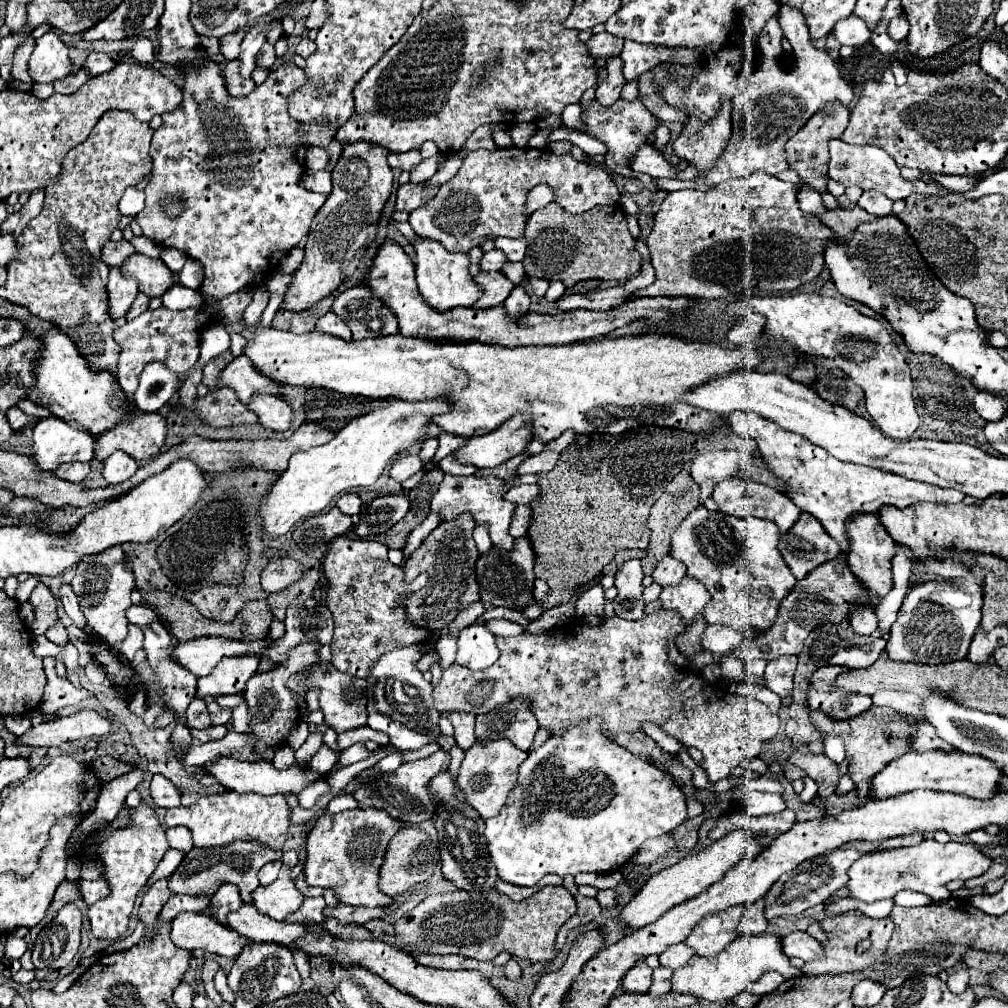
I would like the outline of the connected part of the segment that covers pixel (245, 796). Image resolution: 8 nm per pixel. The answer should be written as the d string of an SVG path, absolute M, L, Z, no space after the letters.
M225 791L217 795L205 795L189 807L167 809L165 825L185 825L193 831L195 847L225 847L233 841L257 841L273 851L283 849L289 831L289 807L285 797L265 797L259 793L235 793Z

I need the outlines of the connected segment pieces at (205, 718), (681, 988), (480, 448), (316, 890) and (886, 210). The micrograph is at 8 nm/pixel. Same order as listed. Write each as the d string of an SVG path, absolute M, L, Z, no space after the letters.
M193 699L189 709L187 709L187 725L191 729L207 729L211 727L211 719L209 719L209 711L203 699Z
M761 933L751 937L737 937L727 949L723 949L715 957L693 955L683 967L673 973L673 991L675 993L691 993L699 999L707 1001L731 1001L739 993L747 991L765 971L779 971L785 979L801 975L801 969L791 967L789 957L783 953L781 937L775 933Z
M509 419L505 427L499 427L493 433L465 439L453 455L459 463L473 465L477 469L499 467L507 459L523 453L529 441L529 427L525 427L525 419Z
M303 871L295 877L295 887L297 887L305 897L309 897L309 895L323 895L323 889L321 889L321 887L311 887L311 885L307 883Z
M863 191L861 199L857 201L867 213L881 217L881 215L889 215L893 209L893 201L889 197L885 197L883 193L877 191Z

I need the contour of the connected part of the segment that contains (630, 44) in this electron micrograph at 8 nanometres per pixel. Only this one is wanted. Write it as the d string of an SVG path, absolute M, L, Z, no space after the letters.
M625 41L621 59L623 59L623 75L627 81L639 77L647 69L653 69L661 63L681 63L681 65L695 65L699 51L695 49L671 49L671 47L657 47L657 45L645 45L637 41Z

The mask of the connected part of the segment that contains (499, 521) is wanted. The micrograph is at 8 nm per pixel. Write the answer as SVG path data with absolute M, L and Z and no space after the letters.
M445 475L437 493L431 499L431 509L439 511L443 515L443 521L455 519L459 513L473 513L477 523L487 521L489 527L489 535L493 545L501 547L501 549L513 549L513 537L507 533L509 531L509 523L511 523L511 515L515 509L515 503L509 503L503 499L503 491L501 491L503 481L489 475L489 477L455 477L455 475Z

